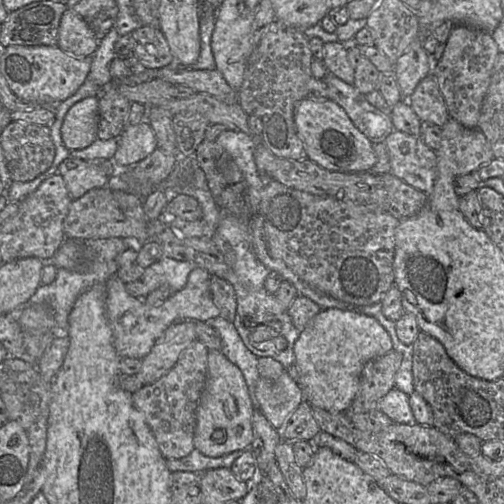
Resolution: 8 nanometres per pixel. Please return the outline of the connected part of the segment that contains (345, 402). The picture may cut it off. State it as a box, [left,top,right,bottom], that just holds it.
[294,309,393,413]

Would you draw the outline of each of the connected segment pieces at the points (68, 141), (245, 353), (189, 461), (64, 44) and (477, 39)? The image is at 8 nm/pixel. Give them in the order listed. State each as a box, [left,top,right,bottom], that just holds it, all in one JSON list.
[[61,97,99,151],[209,316,260,409],[166,448,243,474],[58,8,99,57],[432,25,499,129]]

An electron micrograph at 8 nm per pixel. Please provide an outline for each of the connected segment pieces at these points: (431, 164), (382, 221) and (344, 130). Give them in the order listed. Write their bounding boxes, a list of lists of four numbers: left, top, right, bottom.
[[385,130,437,195],[258,180,399,306],[294,97,377,172]]

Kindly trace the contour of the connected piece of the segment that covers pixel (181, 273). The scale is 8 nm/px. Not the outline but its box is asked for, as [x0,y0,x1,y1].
[141,256,198,294]

